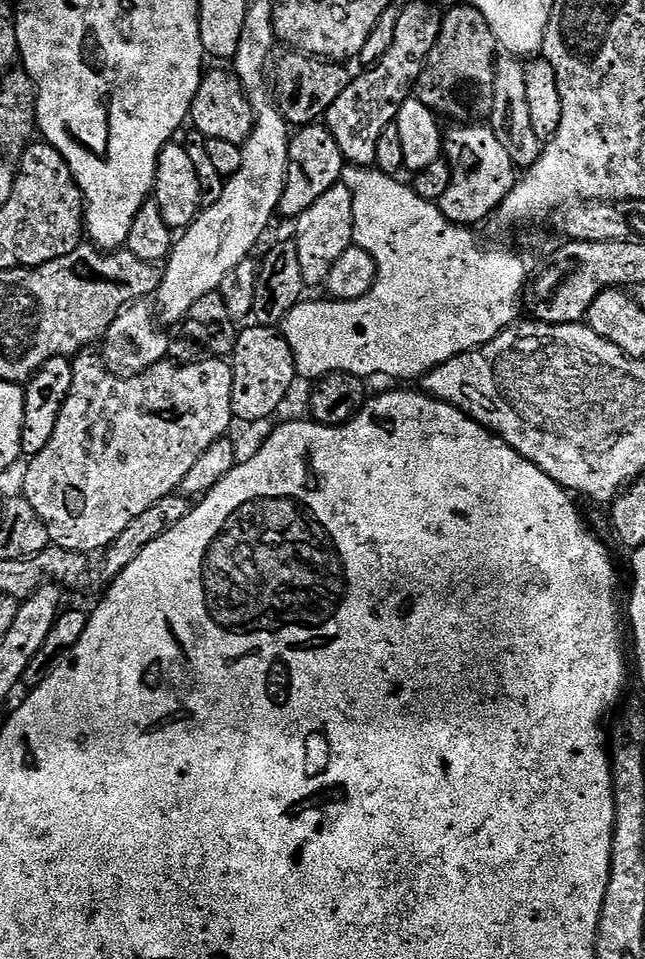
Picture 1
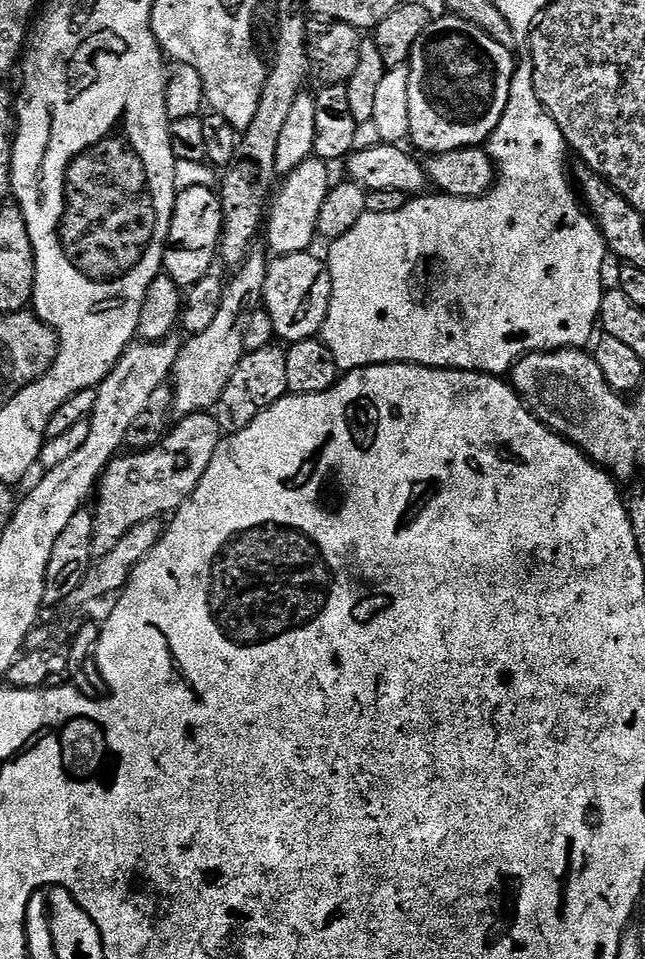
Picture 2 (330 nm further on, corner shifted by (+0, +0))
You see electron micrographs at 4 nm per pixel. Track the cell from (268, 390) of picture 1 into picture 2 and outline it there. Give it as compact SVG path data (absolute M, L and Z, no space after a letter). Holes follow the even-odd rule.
M269 346L262 350L245 352L244 357L234 366L234 374L230 374L230 382L226 382L226 390L222 390L222 398L216 403L214 415L221 433L231 434L238 430L246 430L258 414L262 414L274 402L289 395L286 382L286 351L283 347Z

